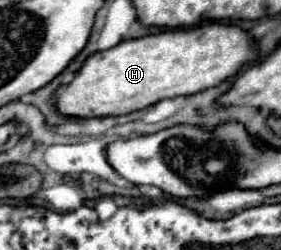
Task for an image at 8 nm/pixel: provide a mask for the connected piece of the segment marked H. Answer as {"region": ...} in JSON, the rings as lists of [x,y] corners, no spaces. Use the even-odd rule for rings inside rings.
{"region":[[[207,23],[193,29],[163,31],[93,53],[77,71],[75,79],[57,95],[55,107],[65,117],[107,117],[125,115],[163,99],[193,95],[227,77],[233,77],[243,63],[257,57],[257,45],[237,25]]]}

